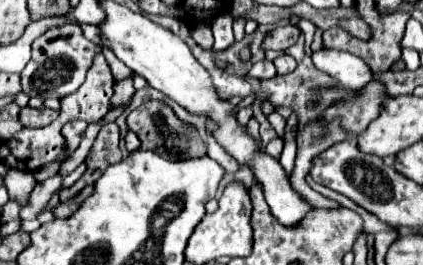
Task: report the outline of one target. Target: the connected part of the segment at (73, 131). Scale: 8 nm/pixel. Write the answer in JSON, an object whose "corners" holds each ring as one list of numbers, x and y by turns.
{"corners":[[81,120,69,122,65,127,63,127,63,137,65,137,65,143,67,143,65,159,69,159,69,157,71,157,71,153,79,147,79,135,82,135,86,127,87,123,84,123,84,121]]}

